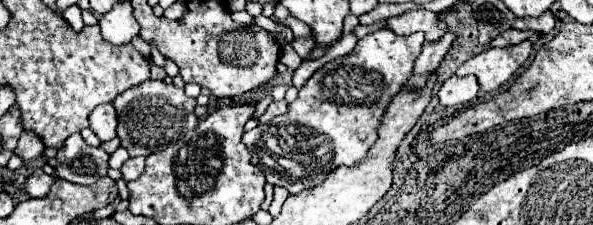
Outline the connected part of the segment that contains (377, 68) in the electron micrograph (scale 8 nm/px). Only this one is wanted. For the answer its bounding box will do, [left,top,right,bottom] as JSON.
[242,28,422,194]

